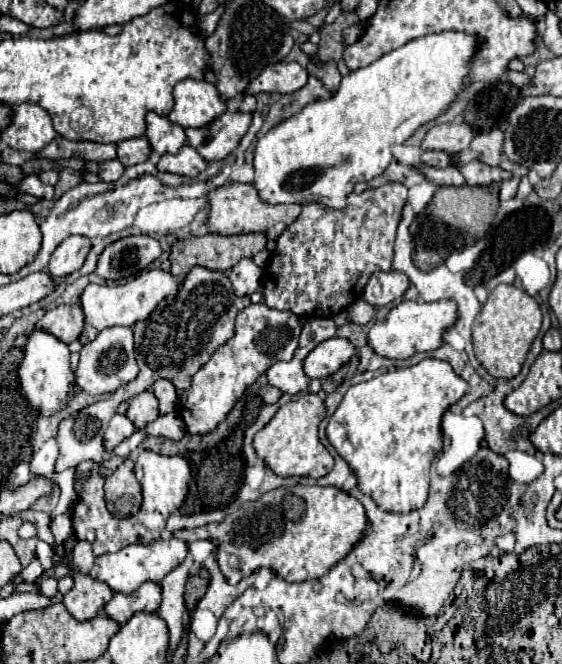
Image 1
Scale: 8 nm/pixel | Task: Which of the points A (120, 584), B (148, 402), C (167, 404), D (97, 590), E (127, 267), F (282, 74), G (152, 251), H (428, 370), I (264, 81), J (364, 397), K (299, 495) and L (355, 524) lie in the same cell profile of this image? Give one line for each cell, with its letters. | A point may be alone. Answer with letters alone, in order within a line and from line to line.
A
B
C
D
E G
F I
H J
K L

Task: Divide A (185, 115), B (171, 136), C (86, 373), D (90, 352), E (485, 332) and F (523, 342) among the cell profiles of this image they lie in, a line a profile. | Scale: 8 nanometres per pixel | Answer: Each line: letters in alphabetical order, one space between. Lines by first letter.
A
B
C D
E F

